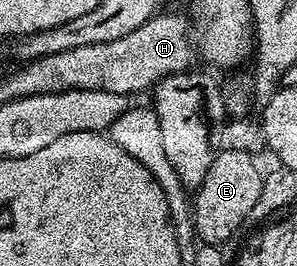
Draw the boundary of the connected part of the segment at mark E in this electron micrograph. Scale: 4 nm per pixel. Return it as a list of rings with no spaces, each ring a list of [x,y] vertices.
[[[247,151],[214,153],[211,168],[207,168],[207,176],[203,176],[203,184],[196,187],[191,202],[197,237],[202,243],[225,244],[241,225],[248,223],[251,208],[255,208],[255,200],[259,200],[263,177],[263,170],[253,162],[256,162],[254,155]]]

